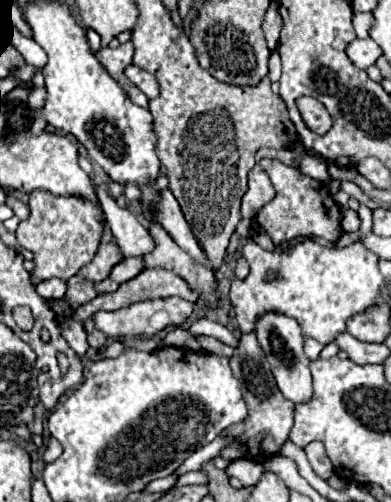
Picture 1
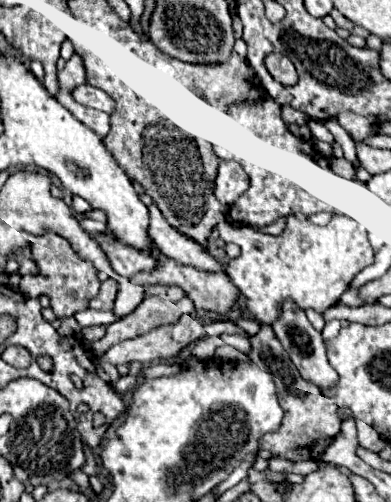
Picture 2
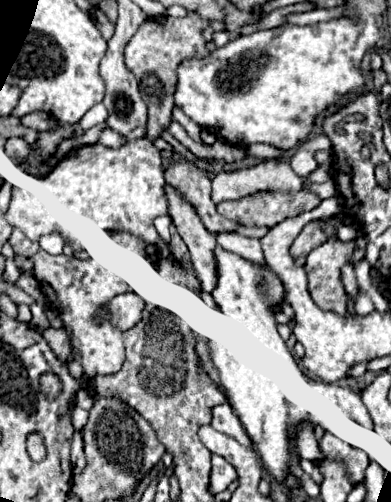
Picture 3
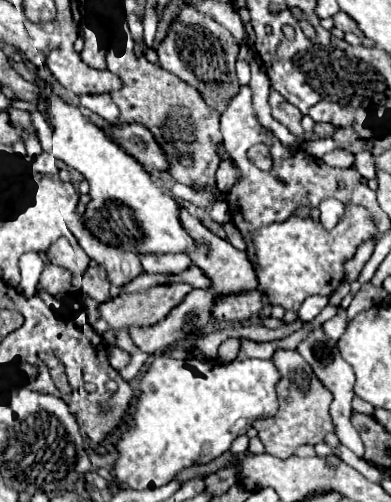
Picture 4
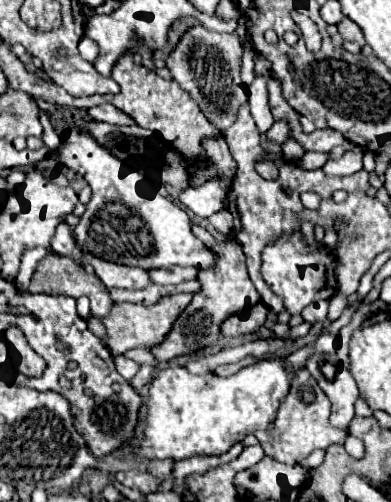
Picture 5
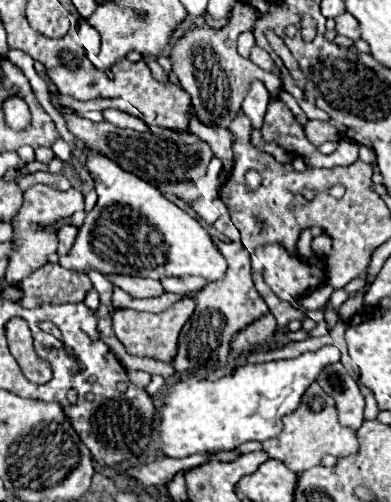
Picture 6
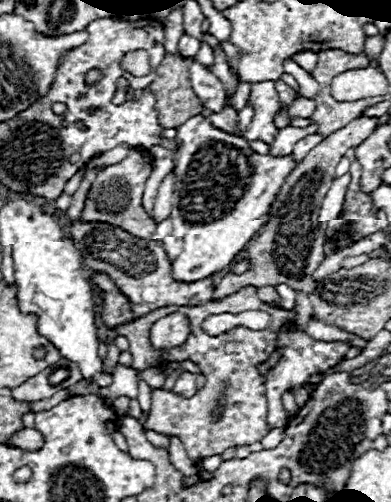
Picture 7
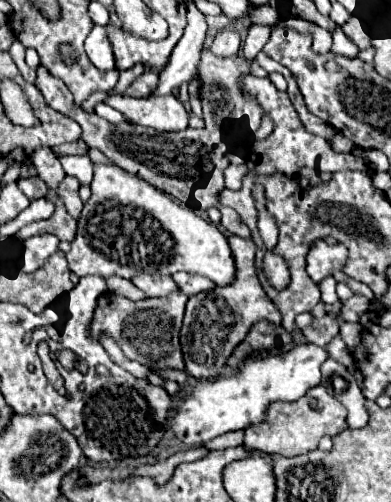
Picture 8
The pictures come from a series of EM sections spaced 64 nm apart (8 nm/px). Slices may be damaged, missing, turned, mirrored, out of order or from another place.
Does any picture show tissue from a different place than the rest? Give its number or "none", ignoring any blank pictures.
none

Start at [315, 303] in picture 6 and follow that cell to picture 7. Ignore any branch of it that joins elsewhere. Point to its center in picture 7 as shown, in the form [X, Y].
[144, 392]

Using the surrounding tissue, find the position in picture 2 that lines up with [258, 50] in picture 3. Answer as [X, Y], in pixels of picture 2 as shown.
[214, 463]

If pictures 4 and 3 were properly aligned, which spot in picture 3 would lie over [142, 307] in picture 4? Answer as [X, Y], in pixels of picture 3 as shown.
[271, 203]

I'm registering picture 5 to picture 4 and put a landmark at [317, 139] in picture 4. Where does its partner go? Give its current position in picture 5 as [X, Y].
[319, 147]

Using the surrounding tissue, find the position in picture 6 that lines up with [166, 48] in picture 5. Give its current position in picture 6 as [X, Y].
[161, 42]

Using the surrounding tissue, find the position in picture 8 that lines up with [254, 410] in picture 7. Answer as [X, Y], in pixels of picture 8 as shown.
[348, 182]

